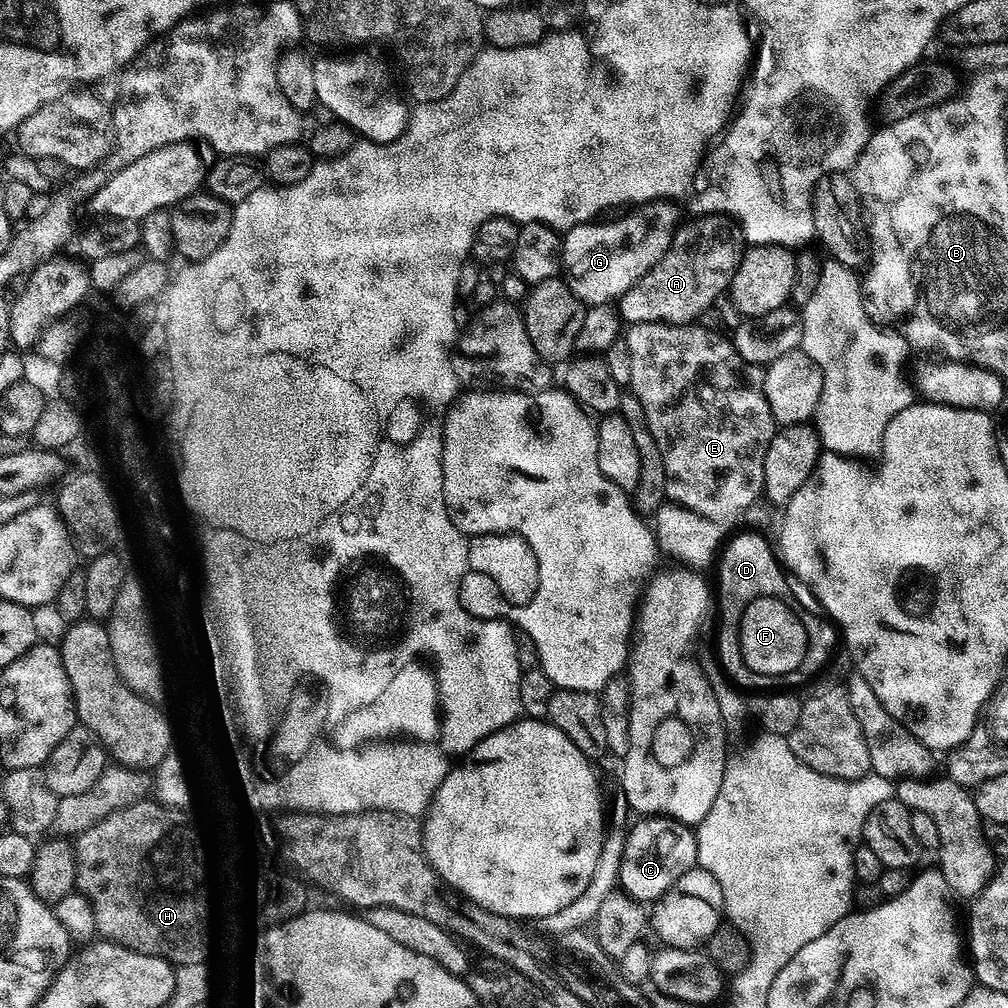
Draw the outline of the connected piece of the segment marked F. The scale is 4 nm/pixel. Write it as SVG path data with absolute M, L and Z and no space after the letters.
M779 596L754 598L744 608L740 623L740 649L744 667L760 676L788 676L800 672L802 658L806 658L806 626L802 626L800 612Z

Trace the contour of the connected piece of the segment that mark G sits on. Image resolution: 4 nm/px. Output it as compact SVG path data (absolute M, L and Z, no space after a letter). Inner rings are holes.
M653 200L633 207L609 224L578 224L562 236L562 268L573 294L584 306L612 304L664 257L681 218L675 203Z

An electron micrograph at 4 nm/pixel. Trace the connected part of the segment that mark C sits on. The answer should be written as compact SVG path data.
M655 815L640 818L636 825L627 829L627 840L625 842L624 857L621 858L619 887L625 893L634 897L639 902L648 900L659 901L669 895L675 889L678 878L686 874L696 864L696 834L689 825L683 824L681 820L674 820L670 816Z

